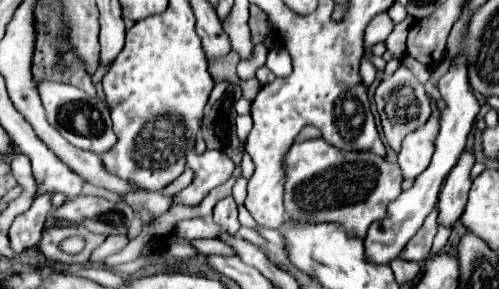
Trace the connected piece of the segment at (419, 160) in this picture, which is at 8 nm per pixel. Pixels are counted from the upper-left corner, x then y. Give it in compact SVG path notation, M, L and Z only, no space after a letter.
M434 108L432 116L428 118L428 124L424 124L424 128L418 128L416 132L404 138L402 150L398 154L398 164L402 168L404 178L414 180L428 168L438 130L440 130L440 112L438 108Z

